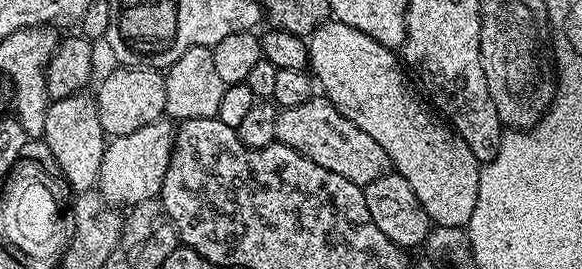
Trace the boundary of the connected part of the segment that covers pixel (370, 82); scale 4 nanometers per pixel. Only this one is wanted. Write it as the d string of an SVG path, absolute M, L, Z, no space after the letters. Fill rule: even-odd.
M333 19L310 34L308 48L310 50L308 69L317 88L321 90L327 101L334 104L336 111L344 115L344 119L352 119L352 123L356 123L360 131L372 135L372 139L376 139L376 143L384 147L393 172L408 179L408 187L416 191L416 199L420 199L420 207L424 207L431 222L443 229L462 229L469 223L472 219L472 211L478 209L480 163L476 155L472 155L468 143L464 143L461 135L454 132L441 116L432 112L423 94L415 88L411 78L404 72L399 58L391 50L376 43L376 39L364 35L364 31L356 31L356 27L348 27Z

